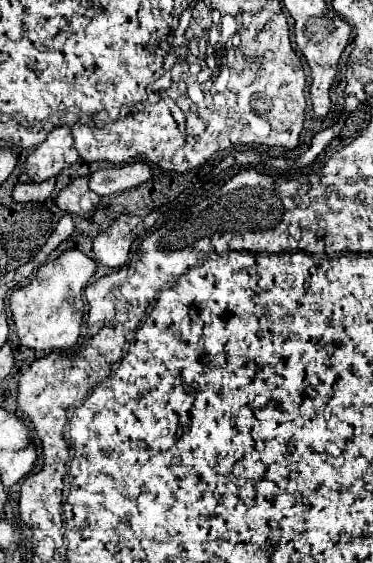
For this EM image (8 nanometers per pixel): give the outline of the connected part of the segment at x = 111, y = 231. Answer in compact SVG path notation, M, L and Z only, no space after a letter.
M153 211L145 217L121 215L93 239L93 259L111 269L123 267L129 259L131 243L145 235L145 231L151 231L159 215L159 211Z

